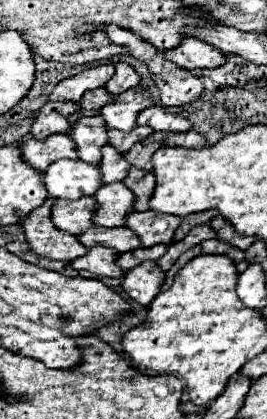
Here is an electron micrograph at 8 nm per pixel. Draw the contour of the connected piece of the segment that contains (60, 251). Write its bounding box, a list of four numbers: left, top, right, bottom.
[24,196,88,262]

